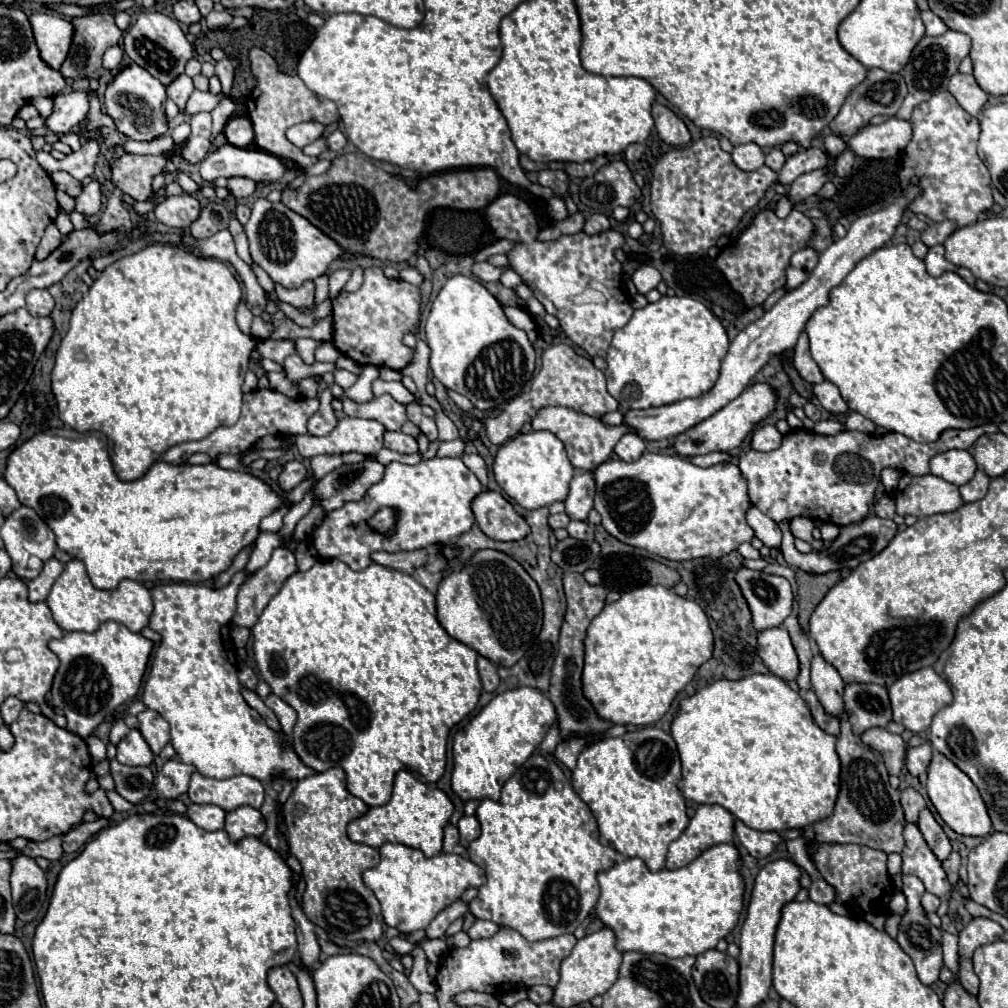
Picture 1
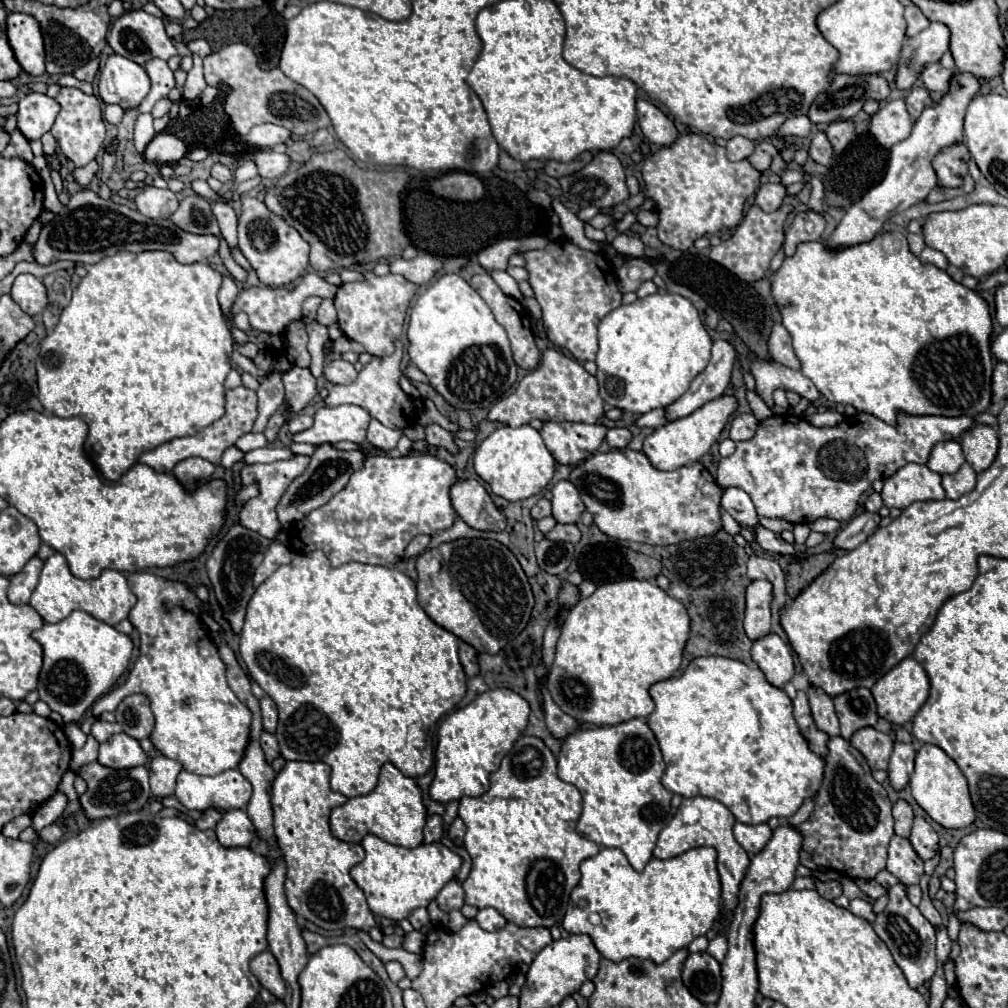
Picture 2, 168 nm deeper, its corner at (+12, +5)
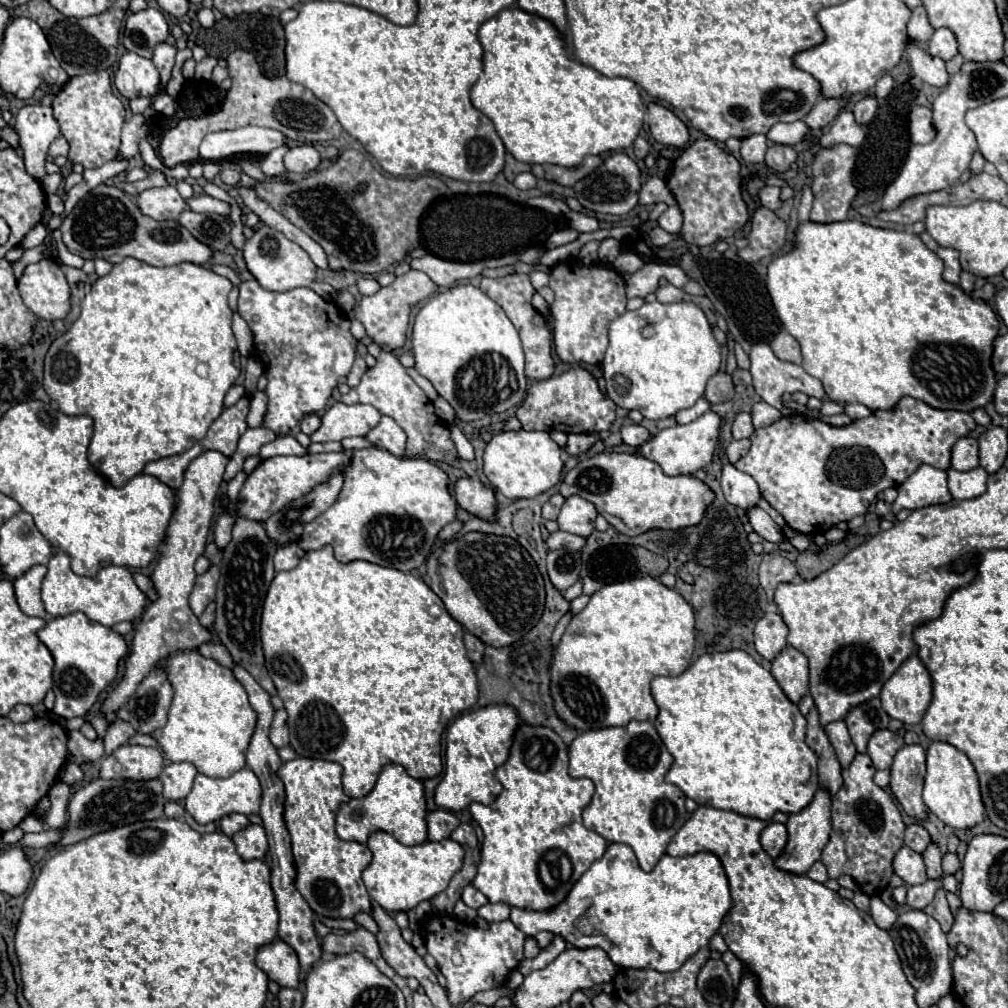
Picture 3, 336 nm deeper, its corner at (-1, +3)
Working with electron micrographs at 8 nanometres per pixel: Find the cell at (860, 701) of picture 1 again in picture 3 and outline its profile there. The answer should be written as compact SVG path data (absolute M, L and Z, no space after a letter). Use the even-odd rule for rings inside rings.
M879 699L861 703L859 707L851 709L849 715L845 717L845 725L849 729L849 735L855 743L855 747L857 747L857 753L865 753L869 737L875 731L885 729L887 723L889 723L889 715L883 711Z

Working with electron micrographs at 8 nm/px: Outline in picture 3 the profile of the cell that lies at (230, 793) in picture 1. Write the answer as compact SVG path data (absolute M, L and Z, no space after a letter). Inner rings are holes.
M241 769L225 779L215 779L207 775L197 775L197 781L193 783L191 793L185 797L185 811L199 823L215 823L225 815L231 813L243 813L243 815L257 815L261 807L261 783L255 777L251 769Z

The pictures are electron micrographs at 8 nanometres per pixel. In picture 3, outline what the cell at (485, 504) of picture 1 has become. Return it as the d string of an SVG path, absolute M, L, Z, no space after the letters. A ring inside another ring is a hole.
M469 477L457 479L455 483L455 501L469 513L481 519L495 519L495 493L491 487L483 485L481 481L473 481Z

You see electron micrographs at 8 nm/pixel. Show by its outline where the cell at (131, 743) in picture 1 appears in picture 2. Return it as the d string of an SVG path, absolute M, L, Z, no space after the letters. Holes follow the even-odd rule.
M118 733L100 745L98 761L112 769L130 769L136 765L144 765L146 753L136 739L126 733Z

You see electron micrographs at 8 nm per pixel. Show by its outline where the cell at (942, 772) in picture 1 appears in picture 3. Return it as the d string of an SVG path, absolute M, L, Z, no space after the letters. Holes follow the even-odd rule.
M933 741L927 749L927 775L923 801L933 815L937 815L945 825L953 829L969 829L981 823L985 817L975 767L971 765L969 757L963 751L945 741Z

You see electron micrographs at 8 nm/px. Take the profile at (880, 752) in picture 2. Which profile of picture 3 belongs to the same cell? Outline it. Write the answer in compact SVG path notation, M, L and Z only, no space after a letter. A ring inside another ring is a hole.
M879 729L877 733L871 735L869 745L867 745L867 755L871 757L873 765L877 769L889 769L893 763L895 753L905 745L903 737L889 729Z

